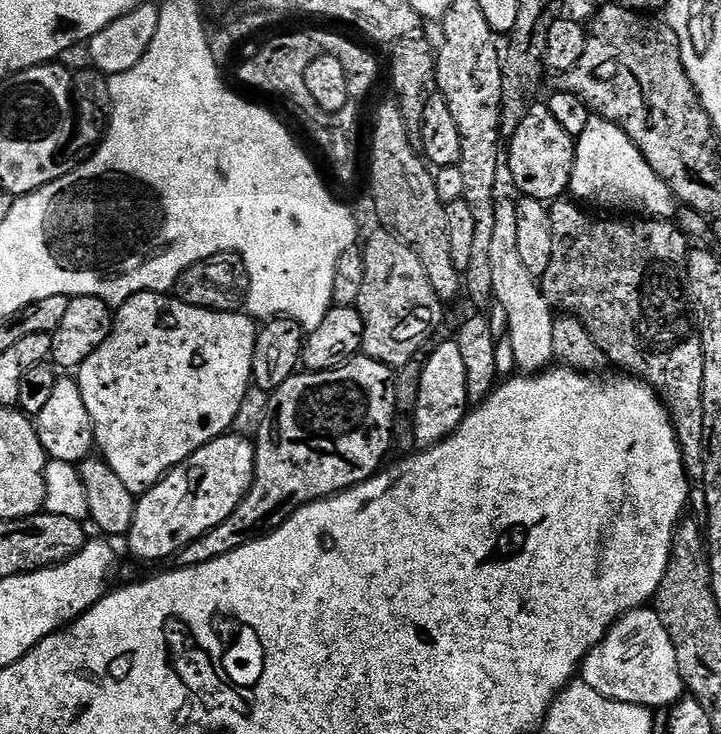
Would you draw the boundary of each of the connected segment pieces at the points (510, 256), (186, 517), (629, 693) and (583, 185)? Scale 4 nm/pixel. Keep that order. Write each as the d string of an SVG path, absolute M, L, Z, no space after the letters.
M501 199L496 206L497 226L491 238L491 277L493 279L494 300L502 304L507 313L508 333L514 354L516 368L524 374L539 374L553 363L552 322L553 305L544 297L543 287L537 277L526 270L522 258L518 255L518 214L515 203L510 199Z
M225 434L202 446L190 458L173 468L163 480L139 497L134 510L134 522L126 537L128 548L140 560L168 560L175 557L190 542L205 536L211 528L217 528L240 505L250 490L256 465L256 446L251 439Z
M655 607L635 608L612 625L602 642L598 642L598 646L594 646L584 659L582 683L607 700L636 704L649 710L663 710L685 695L676 651Z
M594 118L582 130L582 134L576 140L576 161L572 171L570 192L577 201L588 204L601 204L604 208L629 208L629 213L643 214L648 218L672 218L677 215L678 201L672 195L672 191L654 174L650 162L646 162L644 155L634 146L634 142L618 125L608 120Z

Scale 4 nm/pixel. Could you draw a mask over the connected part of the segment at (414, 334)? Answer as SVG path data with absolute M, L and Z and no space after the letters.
M379 230L368 241L362 244L364 261L366 262L366 278L362 282L362 294L358 294L354 307L362 314L364 323L363 355L374 358L383 364L389 364L393 370L400 370L420 352L420 347L428 340L428 335L436 328L436 323L443 318L441 300L434 294L434 286L430 286L430 278L426 278L426 270L422 270L422 262L418 262L418 254L402 243L394 233Z

